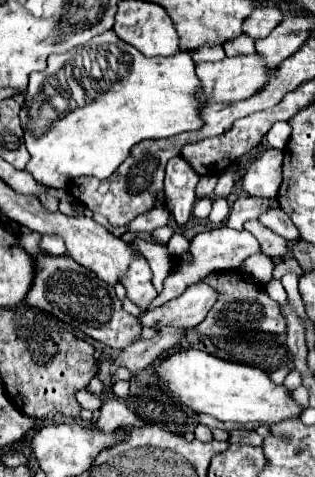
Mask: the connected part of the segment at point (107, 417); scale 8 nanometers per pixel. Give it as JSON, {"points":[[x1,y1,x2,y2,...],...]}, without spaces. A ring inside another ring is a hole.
{"points":[[113,394,105,400,105,404,101,406,101,416,97,420,97,424,103,424,103,428,117,428,117,426,145,426,147,422,143,422,137,414,133,414,131,410,127,410,123,406,121,400,117,400]]}

